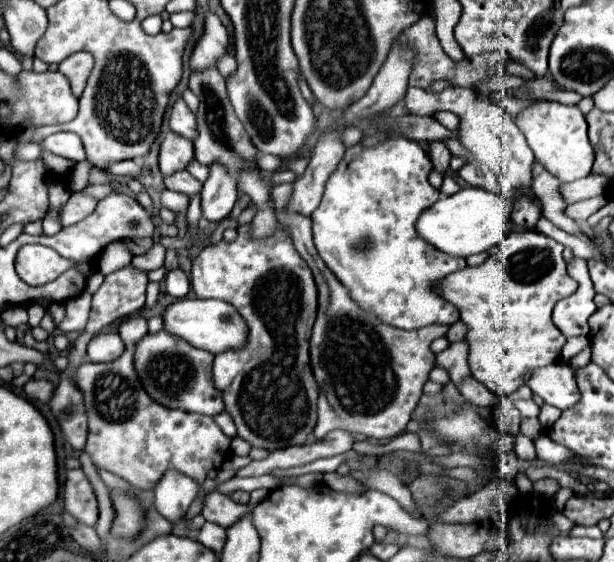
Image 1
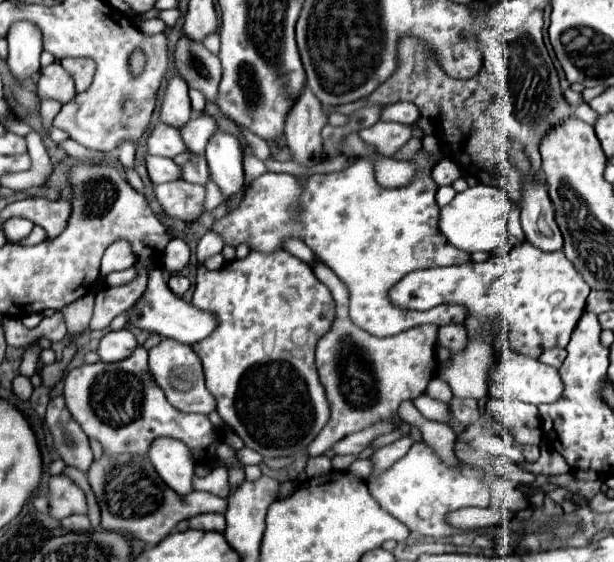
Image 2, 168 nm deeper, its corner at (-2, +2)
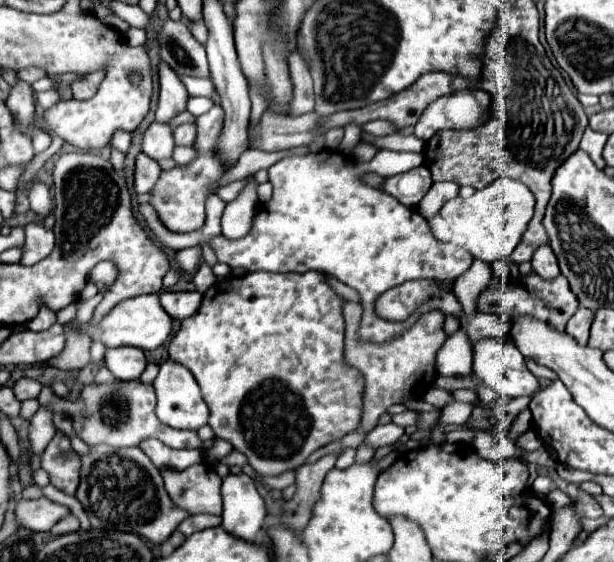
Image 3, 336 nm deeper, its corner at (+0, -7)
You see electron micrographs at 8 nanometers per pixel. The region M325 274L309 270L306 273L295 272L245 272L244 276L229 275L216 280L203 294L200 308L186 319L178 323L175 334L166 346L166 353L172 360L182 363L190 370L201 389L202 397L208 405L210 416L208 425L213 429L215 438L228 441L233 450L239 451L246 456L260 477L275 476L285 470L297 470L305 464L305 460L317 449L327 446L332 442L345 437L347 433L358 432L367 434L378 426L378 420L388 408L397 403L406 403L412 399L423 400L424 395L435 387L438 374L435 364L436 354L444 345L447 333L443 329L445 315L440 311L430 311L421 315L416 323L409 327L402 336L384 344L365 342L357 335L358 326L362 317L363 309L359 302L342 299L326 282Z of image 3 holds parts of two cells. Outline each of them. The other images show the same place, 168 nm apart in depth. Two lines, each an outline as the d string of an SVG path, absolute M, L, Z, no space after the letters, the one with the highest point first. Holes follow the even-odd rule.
M313 270L306 273L257 271L245 272L244 276L229 275L216 280L203 294L200 308L195 315L178 323L175 334L166 346L166 353L172 360L184 364L196 378L210 411L208 425L213 429L215 438L225 439L232 445L233 450L243 453L260 477L279 475L285 470L297 470L305 464L311 453L353 432L361 419L363 378L359 372L343 363L345 321L342 304L345 300L329 287L325 276Z
M345 300L342 312L345 321L343 363L359 372L363 378L363 410L353 432L367 434L378 426L379 418L387 413L388 408L412 399L423 400L428 390L435 387L434 382L438 377L436 354L447 338L443 329L445 315L436 310L425 313L402 336L384 344L374 344L361 340L357 335L363 312L360 303Z

